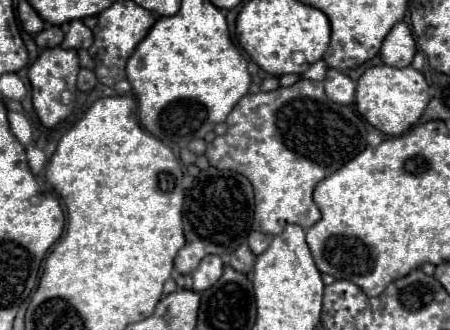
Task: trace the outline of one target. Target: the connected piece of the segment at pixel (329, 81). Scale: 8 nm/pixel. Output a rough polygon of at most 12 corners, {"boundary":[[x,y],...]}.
{"boundary":[[328,69],[324,89],[334,103],[354,101],[356,85],[338,69]]}

